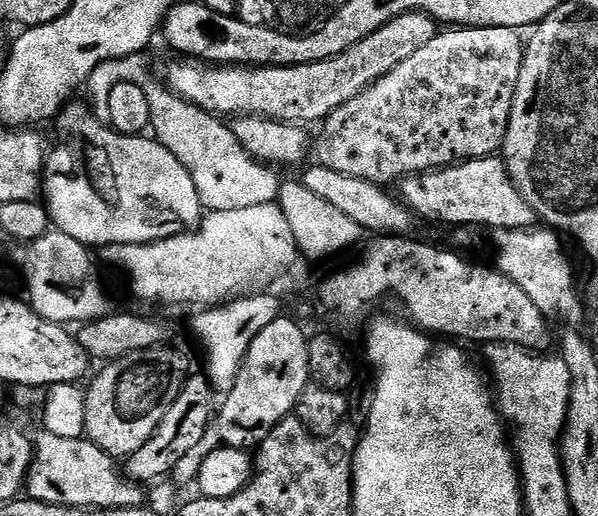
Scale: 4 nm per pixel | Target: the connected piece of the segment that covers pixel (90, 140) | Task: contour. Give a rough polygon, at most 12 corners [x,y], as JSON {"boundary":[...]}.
{"boundary":[[86,104],[57,118],[41,197],[88,247],[198,229],[185,167]]}

